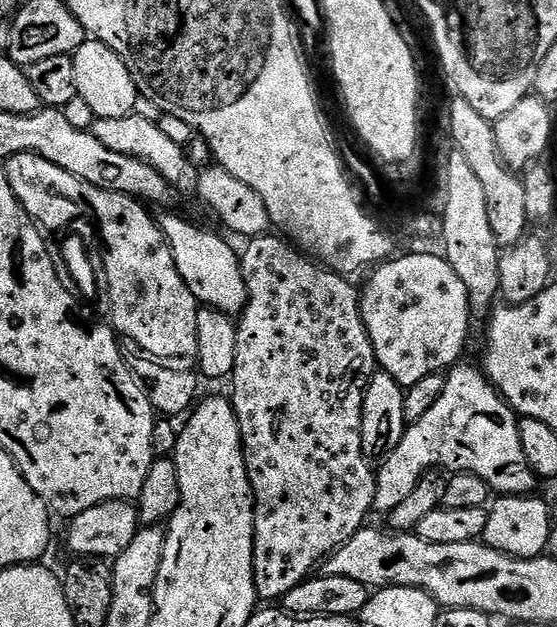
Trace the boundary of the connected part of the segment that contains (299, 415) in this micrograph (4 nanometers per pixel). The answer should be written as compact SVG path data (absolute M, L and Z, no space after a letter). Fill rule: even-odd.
M264 234L256 236L246 241L247 249L242 249L239 265L241 266L241 274L245 278L245 286L247 287L247 304L243 307L241 315L237 320L237 362L233 366L229 377L229 385L231 384L231 392L229 391L229 399L235 408L235 417L239 423L241 430L241 442L243 443L243 457L245 458L245 470L247 477L251 483L251 492L255 496L255 541L253 542L253 578L255 579L255 594L260 601L263 602L279 602L285 594L289 594L289 590L293 590L293 586L297 586L302 580L308 579L320 567L321 561L330 556L335 549L340 548L343 543L360 528L368 523L367 515L372 515L375 506L375 472L369 463L369 457L363 452L363 443L361 442L361 426L363 425L363 393L367 391L367 384L371 377L377 371L375 362L375 351L371 345L371 339L367 333L367 328L363 324L363 315L359 309L361 292L358 287L354 288L350 284L346 275L333 272L326 266L320 266L314 259L308 258L298 247L292 246L282 235Z

